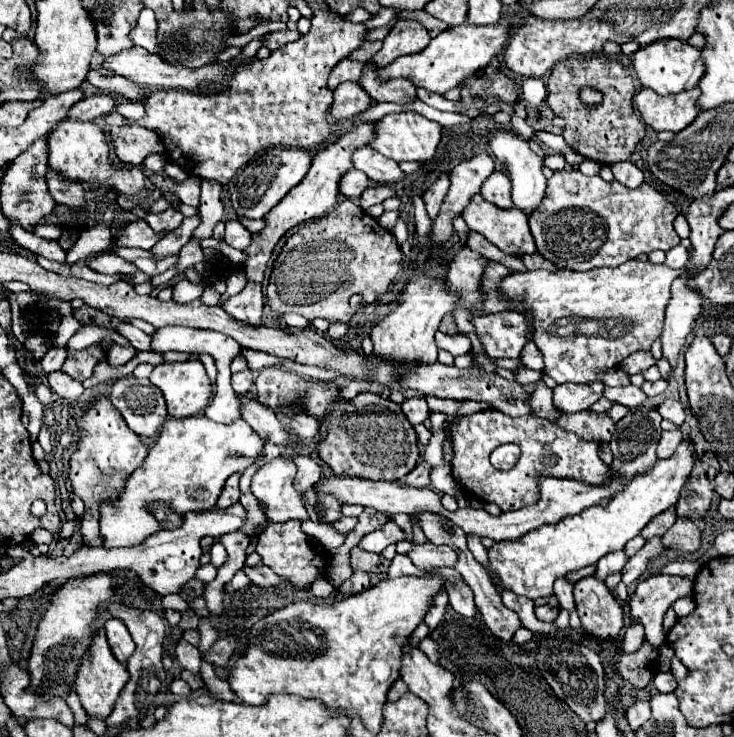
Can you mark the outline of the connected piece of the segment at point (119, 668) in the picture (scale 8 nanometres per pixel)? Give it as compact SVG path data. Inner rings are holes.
M102 628L96 630L94 640L92 640L92 646L90 646L88 654L80 662L78 676L76 676L76 684L74 684L76 694L78 694L80 704L86 710L86 714L90 718L102 718L102 720L106 720L112 714L114 702L118 700L118 696L120 696L120 692L122 692L122 688L126 686L128 680L130 680L130 674L128 674L126 666L120 664L114 658L114 654L112 654L112 650L110 650L110 646L106 642L104 630Z

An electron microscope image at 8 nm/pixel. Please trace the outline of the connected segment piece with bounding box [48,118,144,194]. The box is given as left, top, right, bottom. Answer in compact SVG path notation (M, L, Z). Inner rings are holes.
M64 118L54 130L48 132L48 166L78 182L106 182L122 194L136 194L144 188L144 174L139 167L110 168L108 162L108 136L94 122L78 122Z

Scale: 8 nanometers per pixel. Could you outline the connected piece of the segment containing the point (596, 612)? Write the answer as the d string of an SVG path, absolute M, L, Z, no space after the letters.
M594 576L582 578L580 582L574 584L574 600L576 600L576 610L582 620L582 630L602 642L612 642L618 638L622 626L624 626L624 614L622 606L616 602L616 598L610 594L604 582L598 582Z

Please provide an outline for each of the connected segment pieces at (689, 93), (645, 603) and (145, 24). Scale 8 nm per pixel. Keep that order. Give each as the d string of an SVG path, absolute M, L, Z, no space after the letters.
M642 88L636 96L636 106L640 110L642 120L654 128L656 132L670 130L680 132L698 116L696 100L700 96L700 88L686 90L682 94L660 96L650 88Z
M650 576L638 584L630 598L630 616L644 624L650 644L660 646L664 642L662 618L674 600L692 594L692 584L682 576Z
M144 8L138 22L136 22L136 28L130 32L130 38L136 46L142 46L146 48L150 54L156 54L156 44L158 44L158 38L156 38L156 30L158 30L158 24L156 24L156 18L154 18L154 12Z

